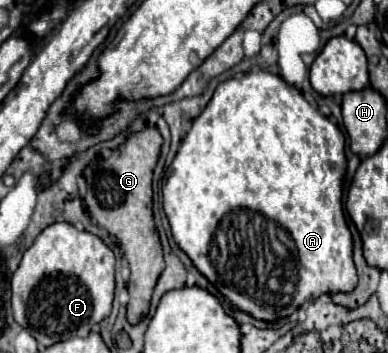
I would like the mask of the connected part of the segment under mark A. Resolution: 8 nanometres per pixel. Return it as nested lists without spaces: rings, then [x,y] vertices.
[[[251,71],[239,79],[227,79],[219,83],[213,99],[205,111],[193,121],[187,137],[181,141],[179,153],[171,163],[171,173],[163,185],[163,209],[171,225],[171,233],[181,251],[189,255],[193,265],[209,279],[209,283],[231,303],[233,309],[249,313],[259,321],[279,321],[295,313],[303,303],[313,301],[321,295],[331,293],[351,293],[357,287],[357,273],[353,265],[353,235],[347,227],[343,213],[343,177],[347,171],[345,159],[345,137],[327,117],[311,107],[307,99],[291,85],[287,85],[279,75],[271,71]]]

